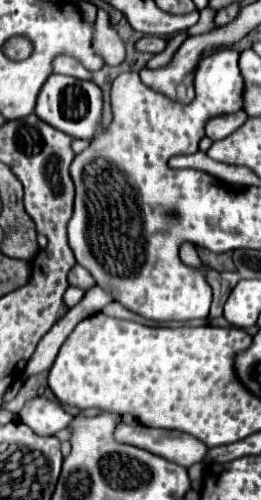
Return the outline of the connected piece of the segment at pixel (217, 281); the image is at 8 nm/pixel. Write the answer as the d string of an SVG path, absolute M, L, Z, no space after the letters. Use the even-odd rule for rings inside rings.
M212 270L212 274L208 274L208 284L212 284L212 290L214 290L214 300L212 300L210 314L208 314L208 318L204 318L200 322L198 320L188 320L188 324L206 326L206 324L210 324L212 318L222 316L222 306L224 306L230 290L236 286L238 280L240 278L236 276L236 272L216 272L216 270ZM232 282L234 282L234 286L232 286Z

